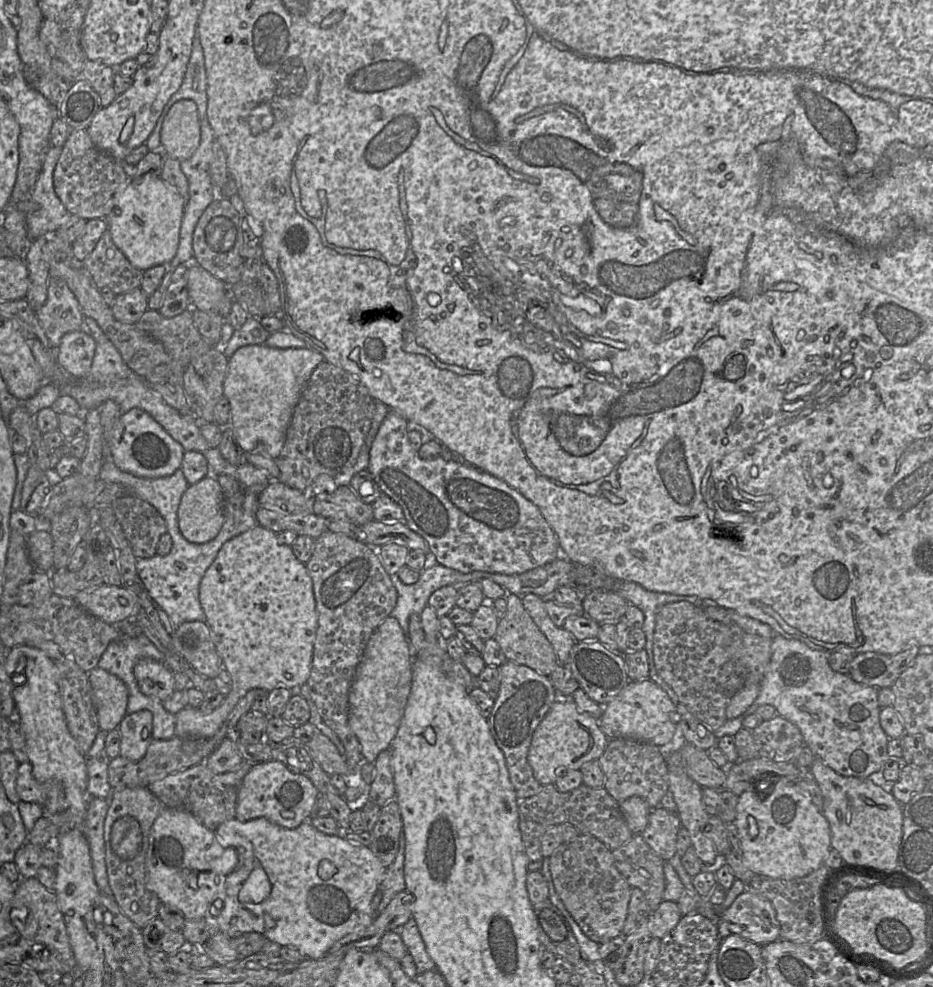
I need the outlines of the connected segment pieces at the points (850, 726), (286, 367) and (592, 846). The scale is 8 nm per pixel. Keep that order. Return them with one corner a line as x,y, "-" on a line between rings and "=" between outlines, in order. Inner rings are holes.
728,608
725,610
731,622
746,632
771,639
771,657
760,682
760,692
756,700
742,715
727,720
723,726
713,732
716,739
735,736
742,728
746,717
755,714
762,705
771,705
776,709
777,715
787,719
800,730
805,745
810,748
815,758
820,758
836,773
848,777
867,778
872,773
881,771
889,758
887,752
889,737
880,724
881,708
878,704
878,688
857,683
849,675
833,671
828,663
829,652
815,650
800,640
774,634
769,625
759,620
740,615
=
256,344
242,346
234,352
228,359
223,395
229,400
230,420
238,443
244,452
258,452
272,458
280,454
295,407
313,370
323,360
324,356
320,352
308,347
278,348
=
579,834
550,856
554,888
571,917
592,941
603,944
622,934
632,887
614,865
612,850
597,838

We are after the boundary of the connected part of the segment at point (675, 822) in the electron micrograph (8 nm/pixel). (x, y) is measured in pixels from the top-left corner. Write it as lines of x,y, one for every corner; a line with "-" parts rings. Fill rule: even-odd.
657,807
651,810
648,824
641,835
660,858
669,861
676,854
680,827
681,821
677,812

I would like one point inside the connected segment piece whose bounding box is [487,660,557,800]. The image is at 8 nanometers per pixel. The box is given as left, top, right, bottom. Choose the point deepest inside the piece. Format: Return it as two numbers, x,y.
525,696

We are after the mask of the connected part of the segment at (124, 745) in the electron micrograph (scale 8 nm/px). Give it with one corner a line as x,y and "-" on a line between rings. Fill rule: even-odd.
141,710
127,714
119,725
121,733
120,756
131,761
141,760
153,741
153,714

